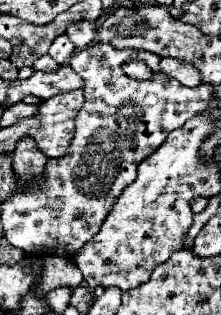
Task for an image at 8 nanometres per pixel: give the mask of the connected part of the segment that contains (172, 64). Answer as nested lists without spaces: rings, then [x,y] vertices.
[[[164,57],[160,61],[160,73],[168,75],[168,77],[174,77],[178,79],[182,85],[190,85],[190,87],[196,87],[200,85],[200,75],[198,71],[194,71],[194,67],[178,61],[178,59],[170,59],[170,57]]]

